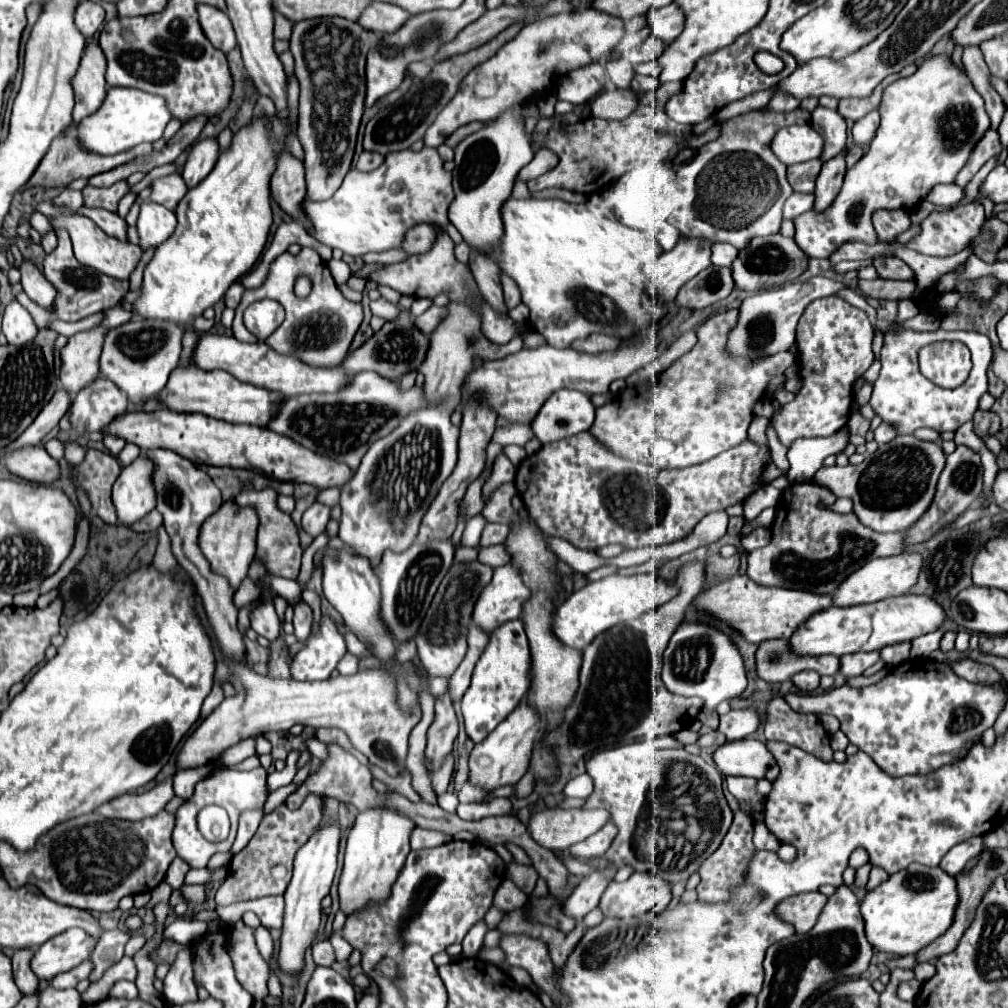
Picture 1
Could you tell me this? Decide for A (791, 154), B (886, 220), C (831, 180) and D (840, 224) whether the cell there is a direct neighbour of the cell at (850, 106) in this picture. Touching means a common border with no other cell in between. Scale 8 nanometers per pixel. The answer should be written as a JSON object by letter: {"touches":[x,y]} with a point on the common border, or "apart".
{"A":"apart","B":"apart","C":"apart","D":{"touches":[893,82]}}

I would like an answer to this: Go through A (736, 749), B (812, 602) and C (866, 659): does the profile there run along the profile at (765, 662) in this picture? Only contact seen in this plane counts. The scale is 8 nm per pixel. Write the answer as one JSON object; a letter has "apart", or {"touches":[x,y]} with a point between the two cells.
{"A":"apart","B":{"touches":[773,638]},"C":{"touches":[839,664]}}

